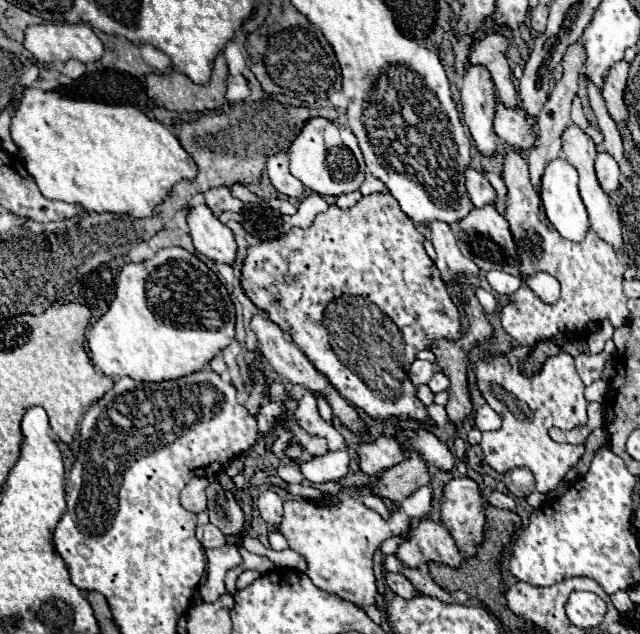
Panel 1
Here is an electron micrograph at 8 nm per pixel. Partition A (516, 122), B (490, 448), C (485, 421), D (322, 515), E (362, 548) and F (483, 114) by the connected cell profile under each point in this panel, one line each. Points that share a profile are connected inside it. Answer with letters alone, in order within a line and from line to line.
A
B
C
D E
F

